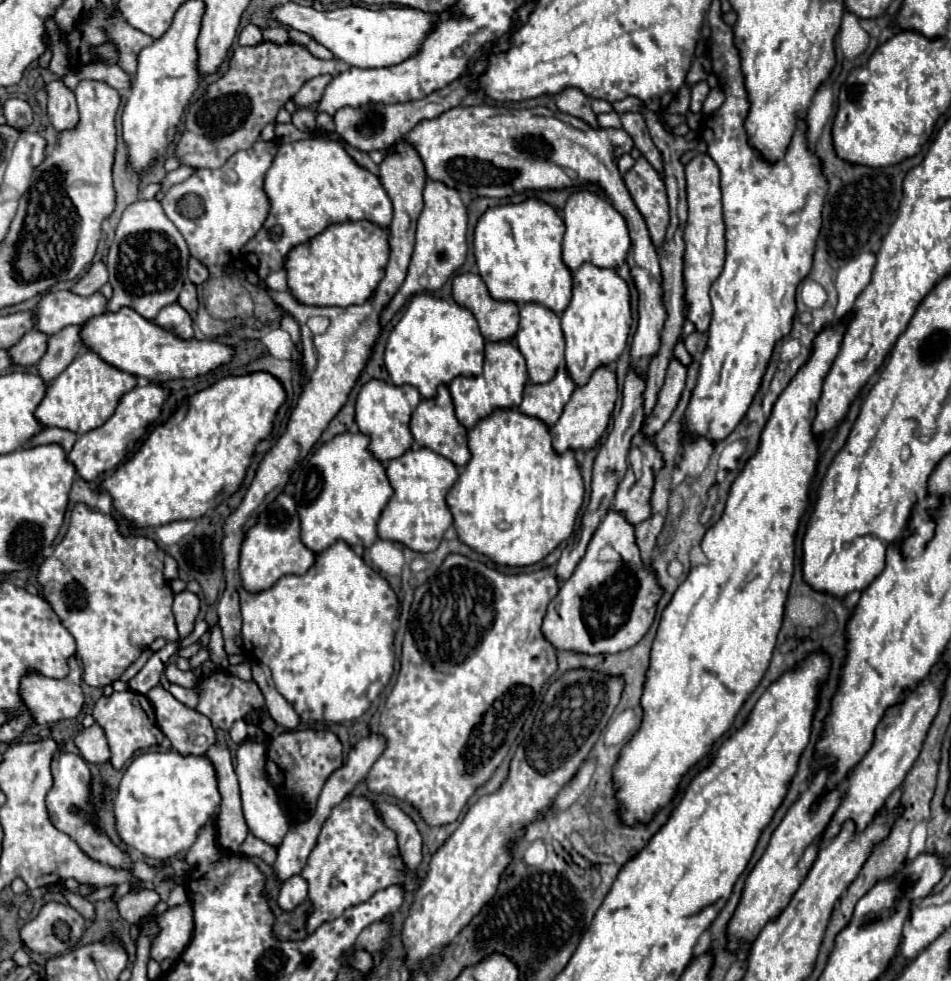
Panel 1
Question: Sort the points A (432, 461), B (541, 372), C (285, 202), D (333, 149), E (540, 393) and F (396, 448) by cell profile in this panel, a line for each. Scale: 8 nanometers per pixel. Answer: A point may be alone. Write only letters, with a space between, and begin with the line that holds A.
A
B
C D
E
F

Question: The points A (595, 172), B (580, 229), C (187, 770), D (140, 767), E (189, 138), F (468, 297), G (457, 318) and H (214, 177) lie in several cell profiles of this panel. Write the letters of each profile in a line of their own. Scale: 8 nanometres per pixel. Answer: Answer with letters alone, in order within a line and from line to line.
A
B
C D
E
F
G
H

